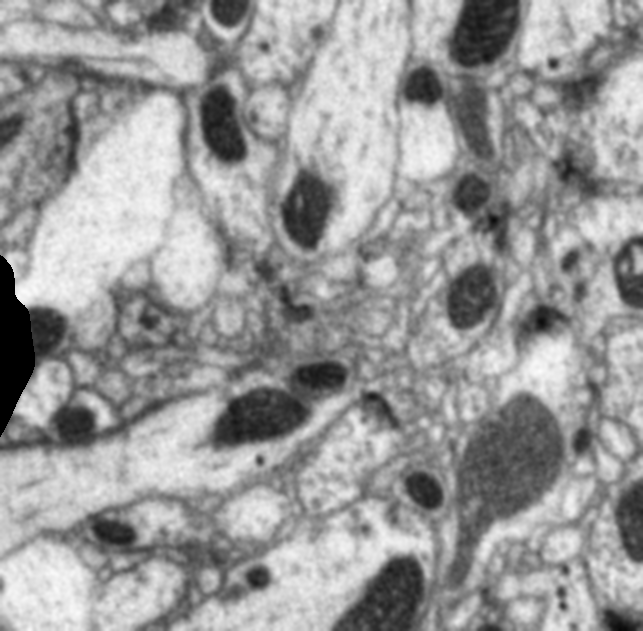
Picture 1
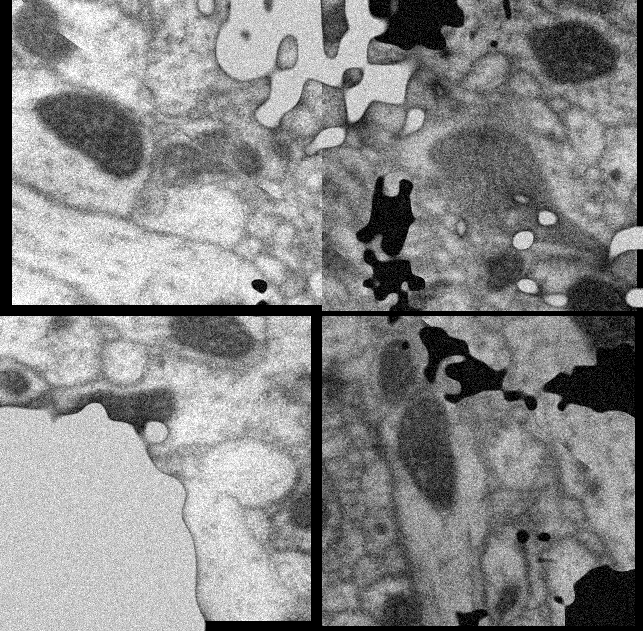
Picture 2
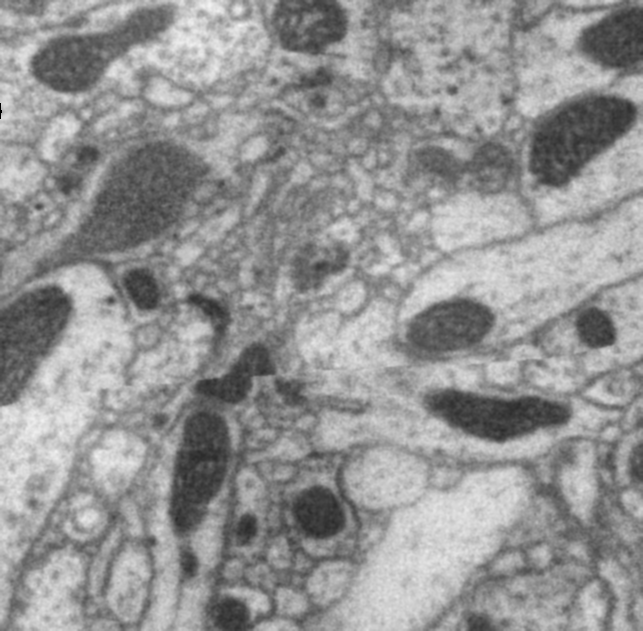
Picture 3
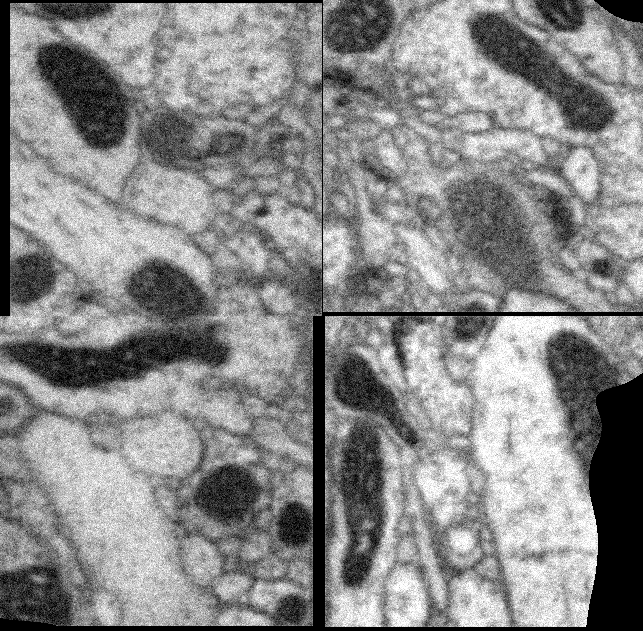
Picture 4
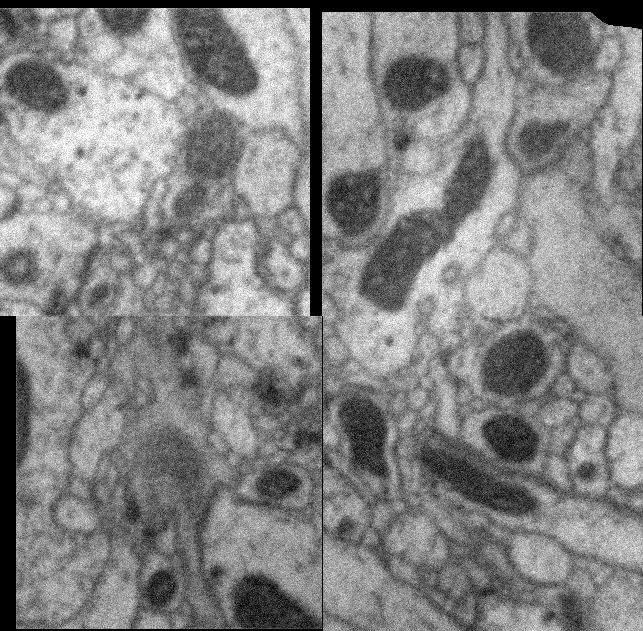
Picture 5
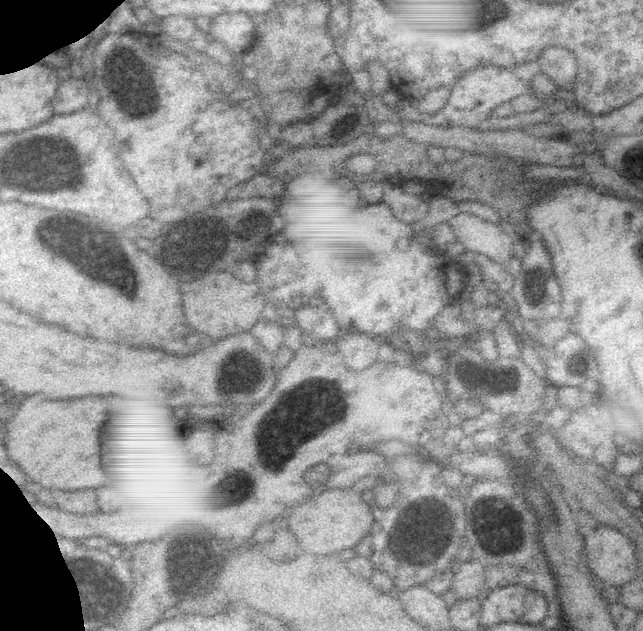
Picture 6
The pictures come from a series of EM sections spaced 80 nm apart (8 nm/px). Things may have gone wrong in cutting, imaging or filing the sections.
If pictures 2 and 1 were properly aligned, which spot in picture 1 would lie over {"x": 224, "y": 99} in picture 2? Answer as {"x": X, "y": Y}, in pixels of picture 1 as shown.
{"x": 527, "y": 162}

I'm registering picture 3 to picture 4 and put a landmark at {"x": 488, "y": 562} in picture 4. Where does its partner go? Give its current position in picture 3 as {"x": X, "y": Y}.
{"x": 58, "y": 532}

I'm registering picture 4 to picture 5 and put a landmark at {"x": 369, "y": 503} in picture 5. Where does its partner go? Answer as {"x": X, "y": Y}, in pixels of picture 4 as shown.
{"x": 430, "y": 430}

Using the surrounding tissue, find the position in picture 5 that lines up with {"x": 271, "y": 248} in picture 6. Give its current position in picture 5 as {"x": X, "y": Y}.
{"x": 216, "y": 229}

